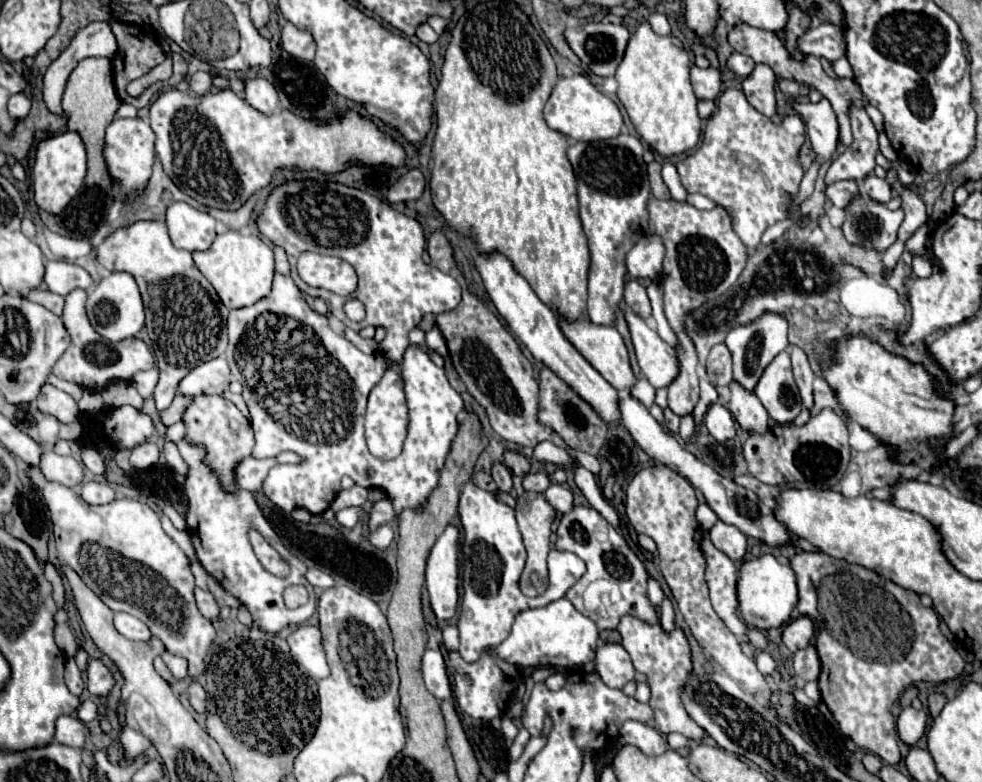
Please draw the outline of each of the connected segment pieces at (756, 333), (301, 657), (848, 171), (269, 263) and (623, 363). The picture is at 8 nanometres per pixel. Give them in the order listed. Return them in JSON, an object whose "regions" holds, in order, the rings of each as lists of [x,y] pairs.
{"regions":[[[[763,314],[749,326],[737,326],[727,334],[725,346],[733,356],[733,380],[739,382],[747,392],[753,392],[761,372],[773,362],[773,358],[787,346],[787,322],[779,314]]],[[[301,624],[297,630],[293,630],[287,636],[287,642],[291,648],[293,660],[301,664],[313,680],[321,680],[329,676],[329,664],[325,658],[319,626]]],[[[851,108],[851,128],[853,144],[831,164],[825,174],[825,186],[837,180],[859,180],[865,178],[875,168],[875,156],[879,154],[877,130],[861,108]]],[[[225,232],[219,234],[213,242],[213,246],[205,252],[193,252],[193,260],[197,268],[203,272],[203,276],[213,284],[217,290],[221,302],[227,308],[243,308],[251,306],[257,300],[269,296],[271,282],[275,274],[275,260],[273,250],[269,244],[265,244],[261,238],[253,234],[239,234],[239,232]]],[[[559,320],[561,330],[565,334],[565,338],[583,354],[583,358],[617,390],[625,390],[625,388],[633,388],[637,378],[631,370],[629,364],[629,354],[625,348],[625,342],[621,338],[621,334],[615,330],[615,326],[597,326],[591,320],[577,320],[577,322],[567,322],[567,320]]]]}

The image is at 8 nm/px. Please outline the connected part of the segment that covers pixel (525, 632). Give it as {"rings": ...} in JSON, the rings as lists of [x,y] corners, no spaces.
{"rings":[[[567,598],[555,600],[541,608],[523,610],[517,614],[515,620],[517,622],[513,624],[511,636],[505,642],[491,648],[491,652],[497,654],[497,658],[517,666],[561,666],[561,668],[581,666],[595,660],[599,630],[593,624],[593,620],[577,612]]]}

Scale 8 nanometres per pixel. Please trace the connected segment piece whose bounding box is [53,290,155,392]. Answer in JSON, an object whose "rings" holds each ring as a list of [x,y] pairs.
{"rings":[[[73,290],[65,298],[65,310],[63,310],[63,324],[71,334],[71,346],[65,350],[65,354],[59,358],[59,362],[53,368],[53,374],[61,380],[75,382],[83,390],[99,392],[109,382],[129,382],[137,372],[155,368],[155,356],[151,354],[149,346],[139,338],[125,338],[117,344],[105,342],[101,336],[97,336],[95,328],[89,324],[87,312],[85,312],[87,292],[85,290]]]}

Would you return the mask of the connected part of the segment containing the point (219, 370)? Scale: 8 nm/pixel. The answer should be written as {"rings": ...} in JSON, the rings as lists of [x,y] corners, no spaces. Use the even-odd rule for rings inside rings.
{"rings":[[[219,356],[217,360],[209,360],[197,366],[189,376],[185,376],[179,384],[179,392],[183,396],[199,396],[199,394],[223,394],[231,382],[231,372],[227,360]]]}

